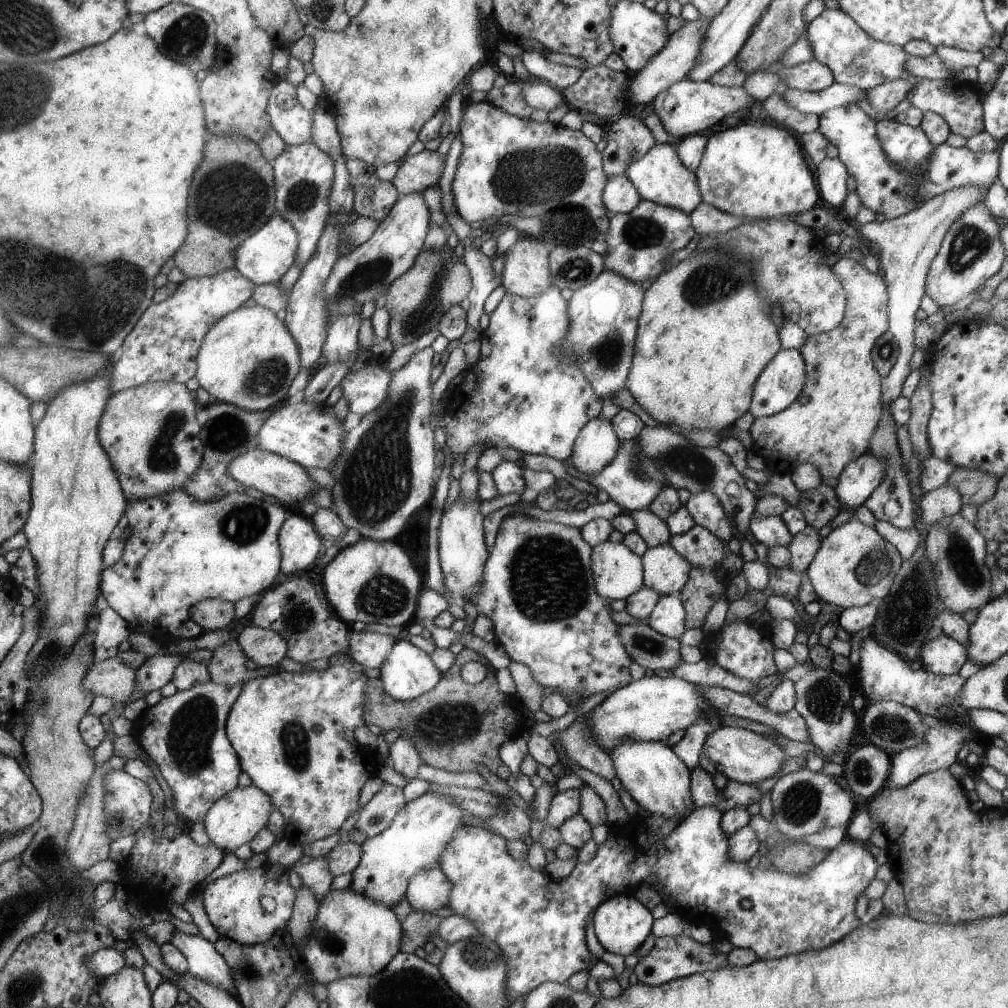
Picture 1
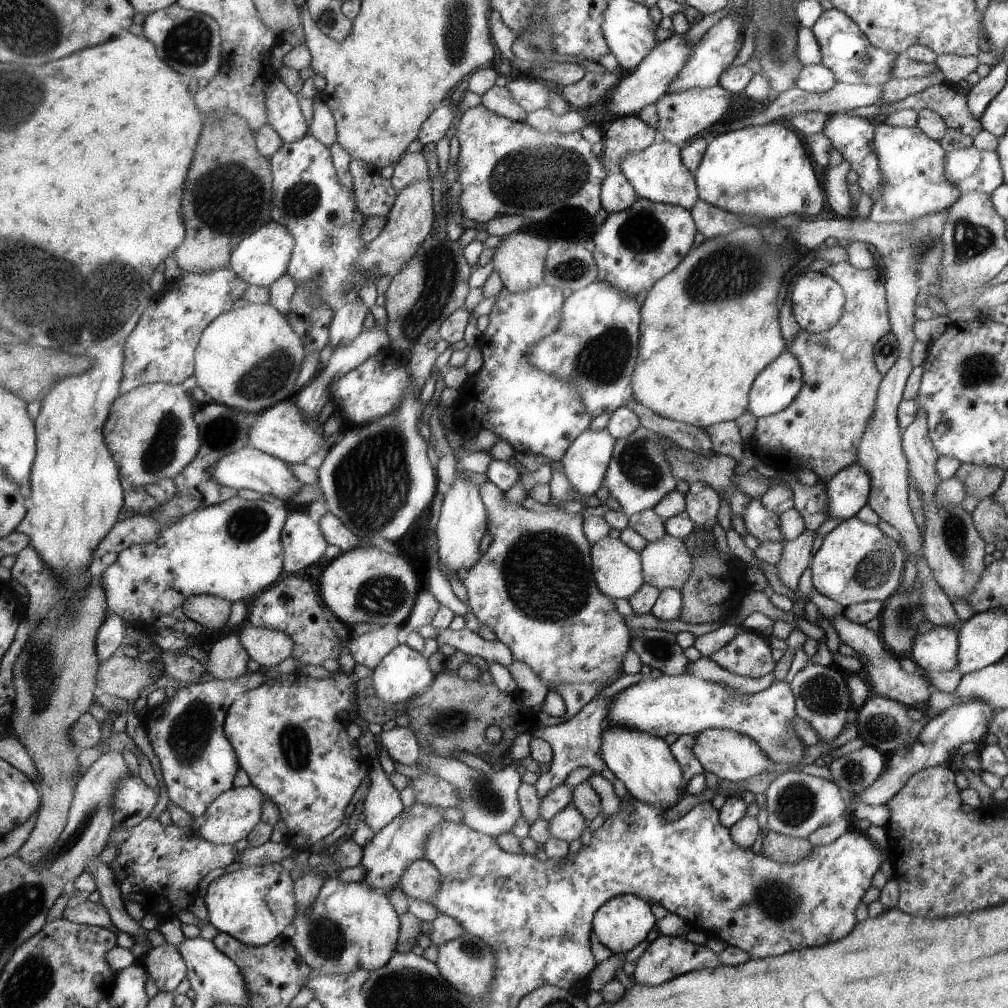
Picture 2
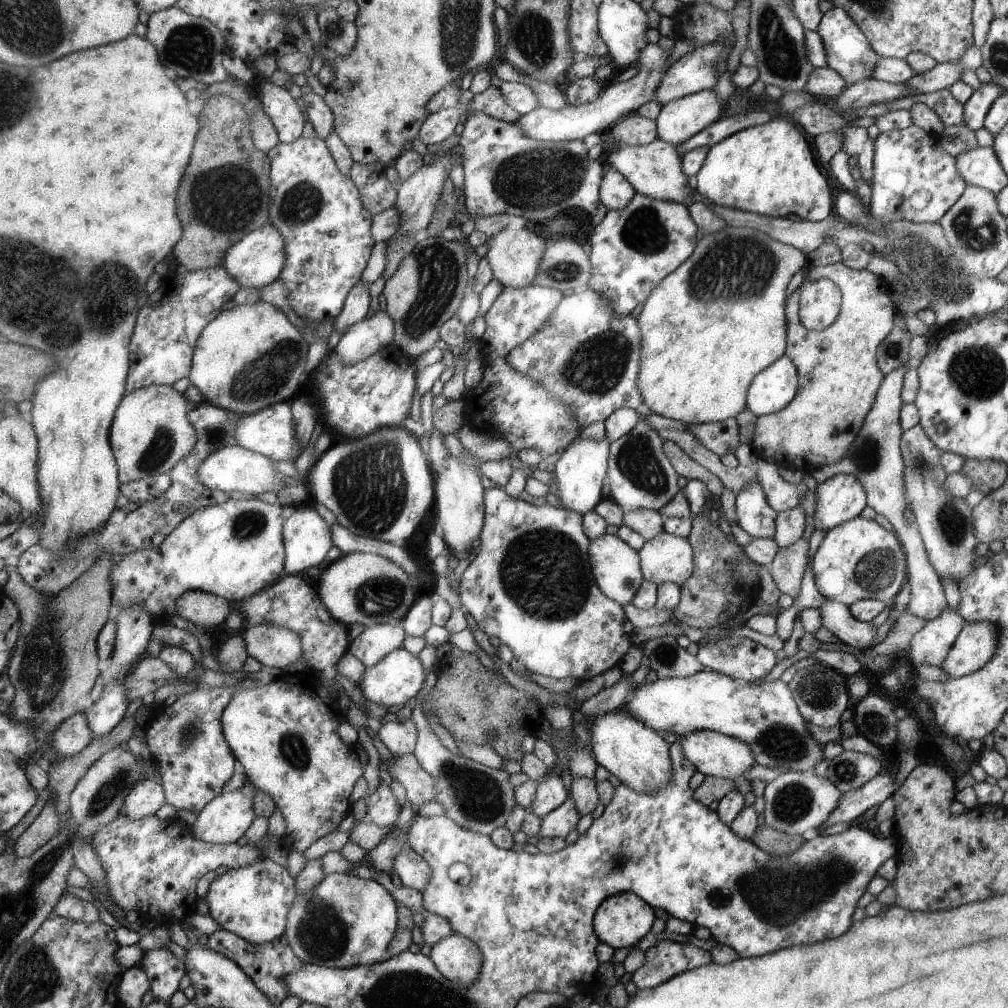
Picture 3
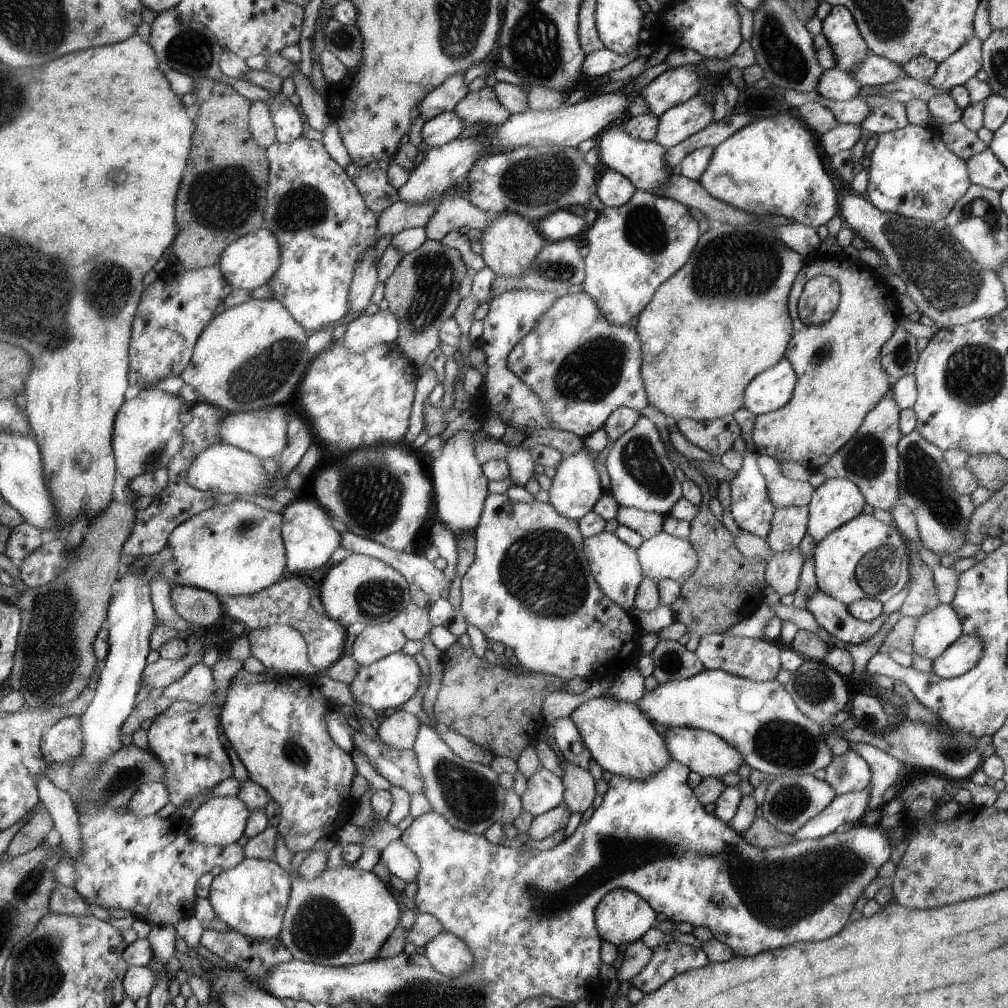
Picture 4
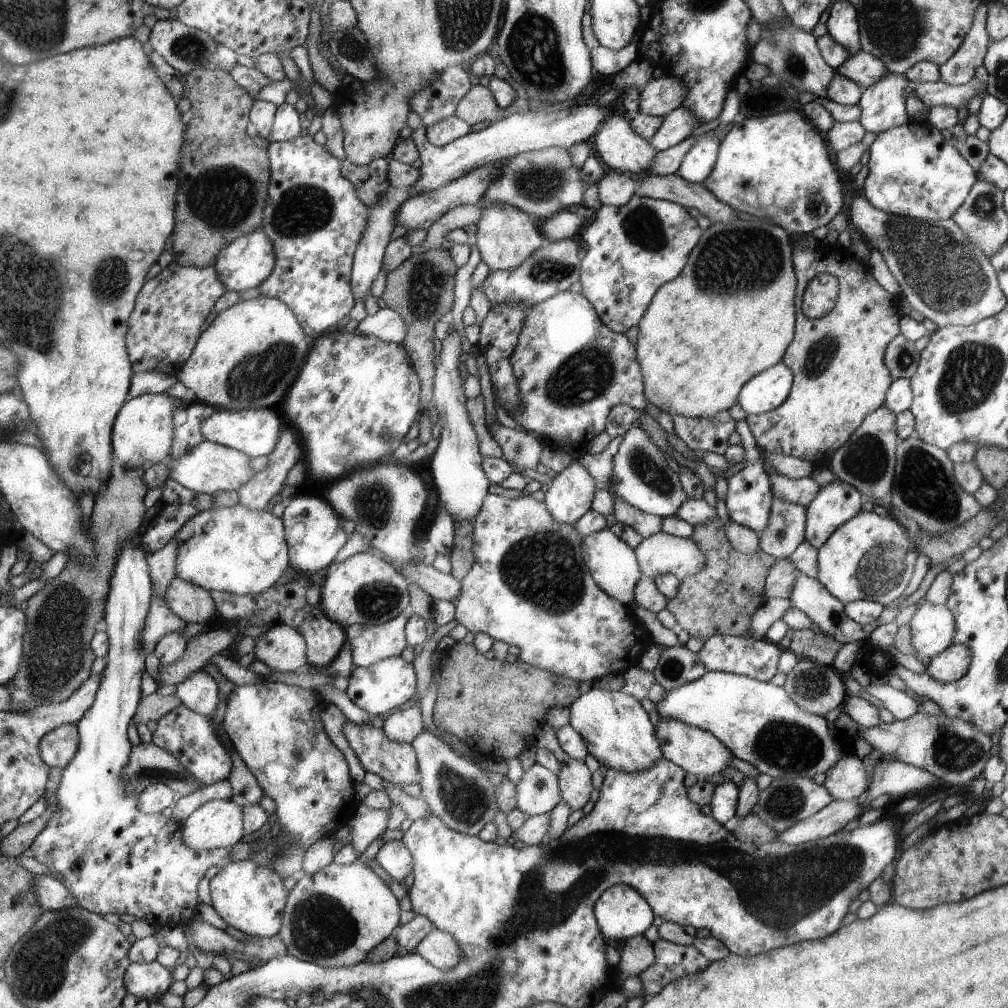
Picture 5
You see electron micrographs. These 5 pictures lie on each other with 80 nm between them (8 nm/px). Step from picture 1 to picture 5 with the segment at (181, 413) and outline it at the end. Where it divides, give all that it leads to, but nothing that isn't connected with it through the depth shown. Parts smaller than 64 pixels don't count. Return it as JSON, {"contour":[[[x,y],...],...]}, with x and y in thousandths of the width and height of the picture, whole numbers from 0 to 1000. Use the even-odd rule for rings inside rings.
{"contour":[[[146,390],[127,395],[114,416],[111,433],[113,451],[123,465],[146,466],[171,450],[177,425],[172,421],[172,411],[177,402],[177,397],[168,390]]]}

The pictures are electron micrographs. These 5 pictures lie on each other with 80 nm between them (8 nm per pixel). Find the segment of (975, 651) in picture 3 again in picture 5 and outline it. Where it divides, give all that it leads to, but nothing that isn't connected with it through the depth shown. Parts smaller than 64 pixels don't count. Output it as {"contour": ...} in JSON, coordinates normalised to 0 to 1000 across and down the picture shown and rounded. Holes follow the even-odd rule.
{"contour":[[[943,638],[923,653],[919,668],[930,677],[945,677],[958,669],[962,659],[962,645],[954,639]]]}

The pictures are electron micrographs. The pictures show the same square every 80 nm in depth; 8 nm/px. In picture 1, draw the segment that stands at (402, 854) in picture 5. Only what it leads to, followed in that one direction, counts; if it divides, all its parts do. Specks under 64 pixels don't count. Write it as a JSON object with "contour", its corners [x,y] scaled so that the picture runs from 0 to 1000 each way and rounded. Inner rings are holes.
{"contour":[[[435,859],[418,861],[404,875],[401,889],[409,903],[426,906],[439,900],[445,891],[445,881],[445,873]]]}

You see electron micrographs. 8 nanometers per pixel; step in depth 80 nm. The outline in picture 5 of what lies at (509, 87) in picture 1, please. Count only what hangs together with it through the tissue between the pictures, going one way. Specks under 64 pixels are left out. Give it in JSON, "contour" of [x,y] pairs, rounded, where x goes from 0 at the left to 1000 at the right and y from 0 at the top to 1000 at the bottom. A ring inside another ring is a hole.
{"contour":[[[478,84],[466,85],[450,109],[450,114],[464,124],[479,119],[486,123],[491,122],[497,118],[497,113],[498,108],[492,102],[488,91]]]}

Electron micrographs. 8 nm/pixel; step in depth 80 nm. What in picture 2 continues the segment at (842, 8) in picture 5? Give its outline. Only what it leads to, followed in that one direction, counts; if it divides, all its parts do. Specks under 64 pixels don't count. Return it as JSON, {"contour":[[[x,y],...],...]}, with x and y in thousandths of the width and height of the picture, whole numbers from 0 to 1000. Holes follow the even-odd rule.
{"contour":[[[829,9],[818,10],[804,28],[814,50],[814,64],[822,67],[831,82],[877,83],[882,78],[884,62],[889,58],[863,45],[859,34]]]}

